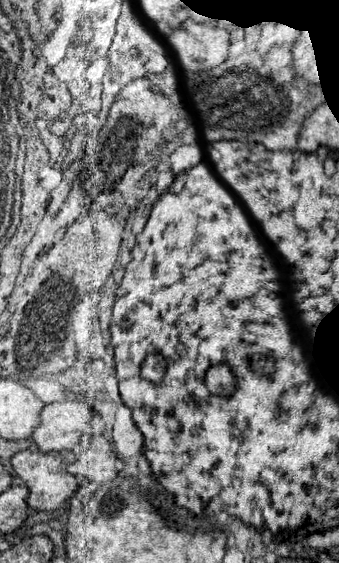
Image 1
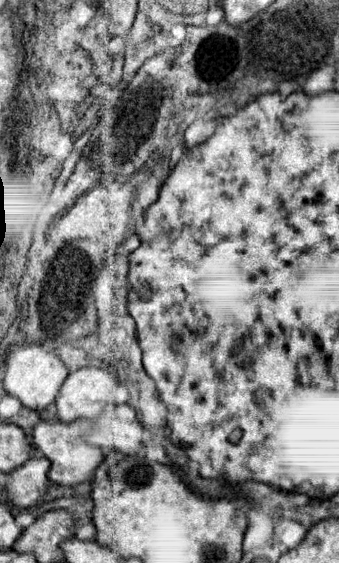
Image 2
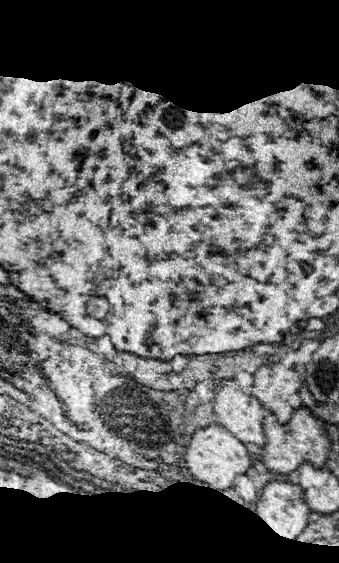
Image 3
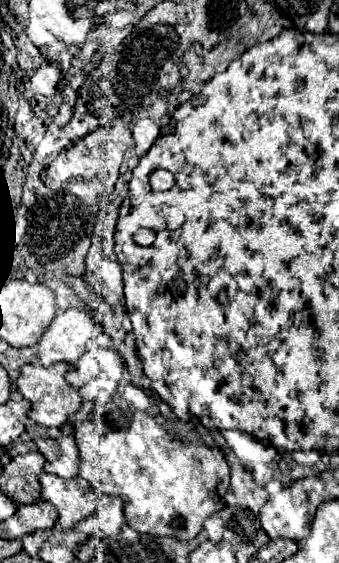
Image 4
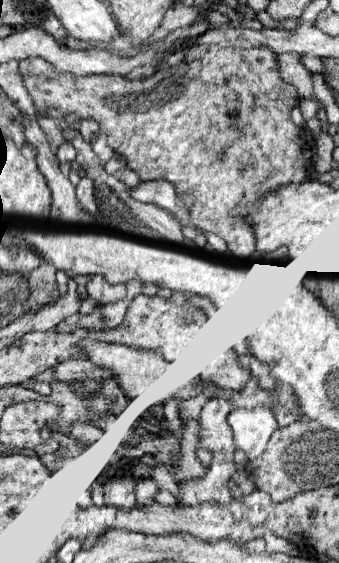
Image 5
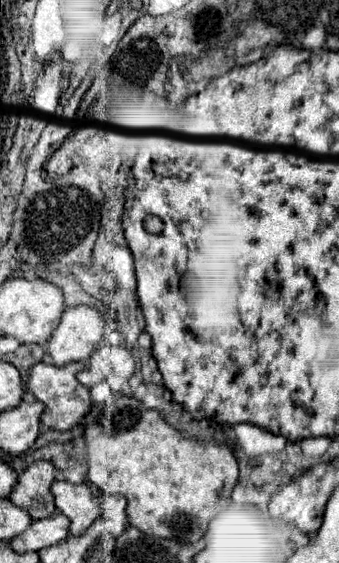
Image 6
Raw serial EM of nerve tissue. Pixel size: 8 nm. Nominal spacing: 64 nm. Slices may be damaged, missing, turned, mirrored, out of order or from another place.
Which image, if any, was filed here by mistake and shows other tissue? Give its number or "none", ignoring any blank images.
5

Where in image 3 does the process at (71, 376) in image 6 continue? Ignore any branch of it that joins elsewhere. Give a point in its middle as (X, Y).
(305, 438)

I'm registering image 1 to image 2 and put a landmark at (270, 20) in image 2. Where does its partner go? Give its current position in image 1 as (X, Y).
(222, 74)

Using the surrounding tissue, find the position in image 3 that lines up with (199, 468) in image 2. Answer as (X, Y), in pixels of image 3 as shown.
(330, 308)

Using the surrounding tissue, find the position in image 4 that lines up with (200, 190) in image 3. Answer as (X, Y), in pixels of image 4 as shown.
(285, 276)

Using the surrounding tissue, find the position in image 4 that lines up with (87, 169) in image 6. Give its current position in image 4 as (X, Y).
(84, 180)

